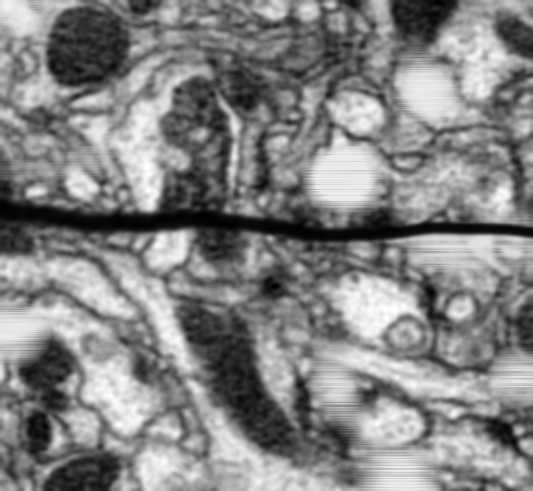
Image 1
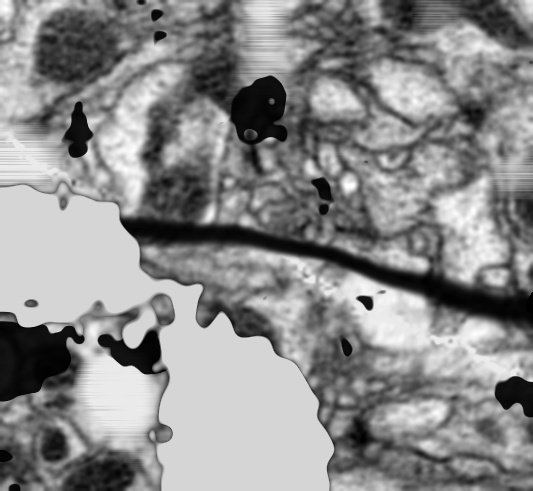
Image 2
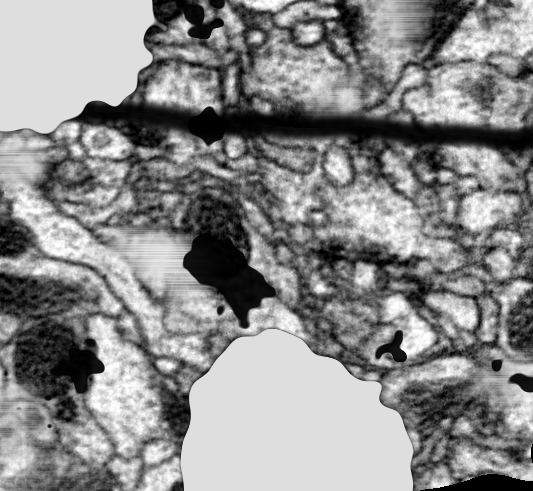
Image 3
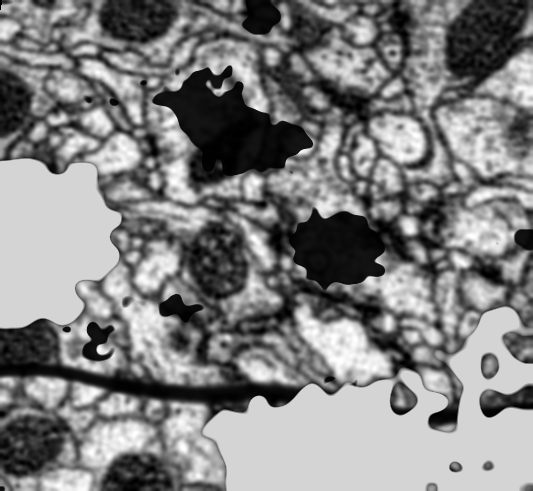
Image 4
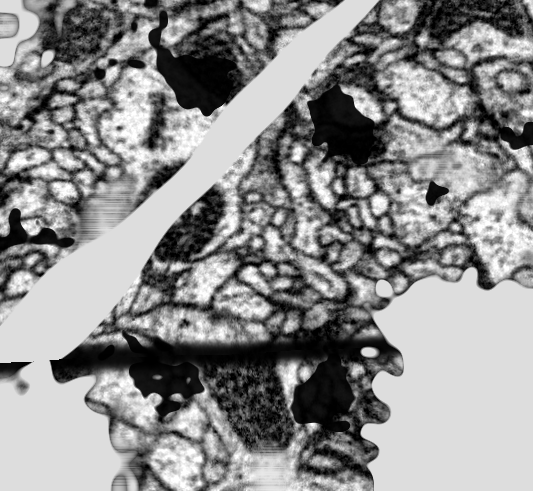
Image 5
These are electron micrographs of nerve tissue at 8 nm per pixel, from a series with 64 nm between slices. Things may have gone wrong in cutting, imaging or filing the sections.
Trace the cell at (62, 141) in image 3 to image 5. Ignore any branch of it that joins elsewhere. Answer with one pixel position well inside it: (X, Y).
(63, 156)

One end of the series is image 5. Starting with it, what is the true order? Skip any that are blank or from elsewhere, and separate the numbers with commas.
5, 2, 1, 4, 3

